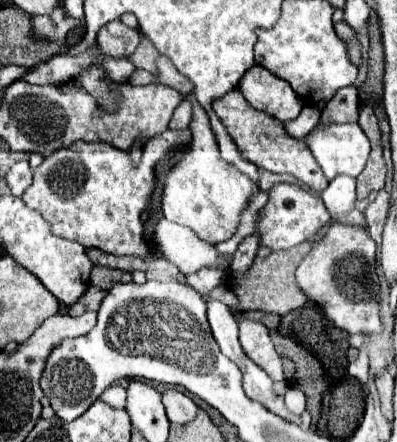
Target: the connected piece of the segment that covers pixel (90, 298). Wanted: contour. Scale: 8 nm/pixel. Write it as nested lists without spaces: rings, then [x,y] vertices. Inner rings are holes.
[[[89,286],[89,288],[85,290],[85,294],[83,294],[75,304],[71,304],[71,306],[67,308],[67,312],[69,312],[71,316],[79,316],[79,314],[83,314],[85,310],[99,310],[99,306],[101,306],[101,302],[103,302],[105,296],[107,296],[105,290],[95,288],[95,286]]]

